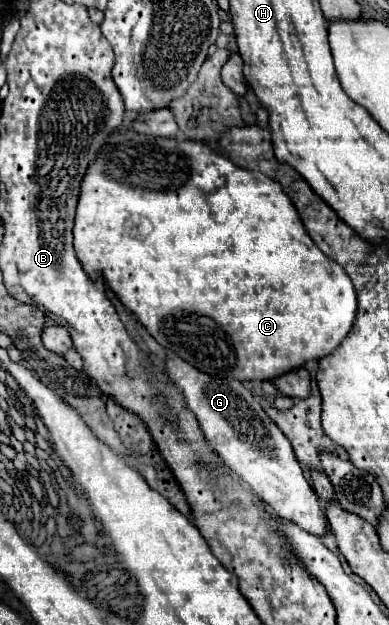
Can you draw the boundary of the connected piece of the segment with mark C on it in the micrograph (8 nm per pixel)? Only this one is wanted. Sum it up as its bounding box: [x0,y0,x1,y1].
[74,126,358,382]

